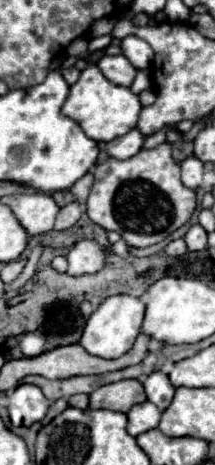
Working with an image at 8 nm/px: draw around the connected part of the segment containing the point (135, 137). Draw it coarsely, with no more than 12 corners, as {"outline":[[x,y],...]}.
{"outline":[[134,128],[110,140],[106,152],[126,160],[140,152],[144,136]]}

